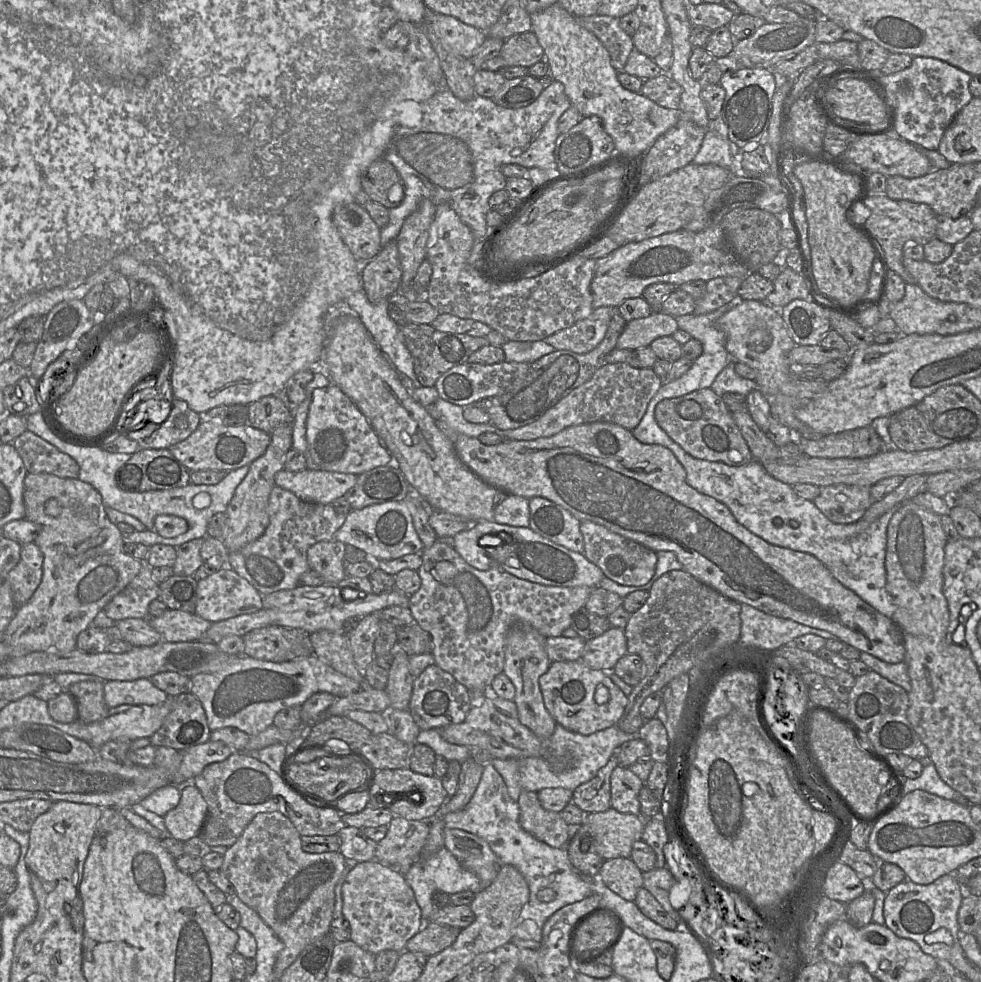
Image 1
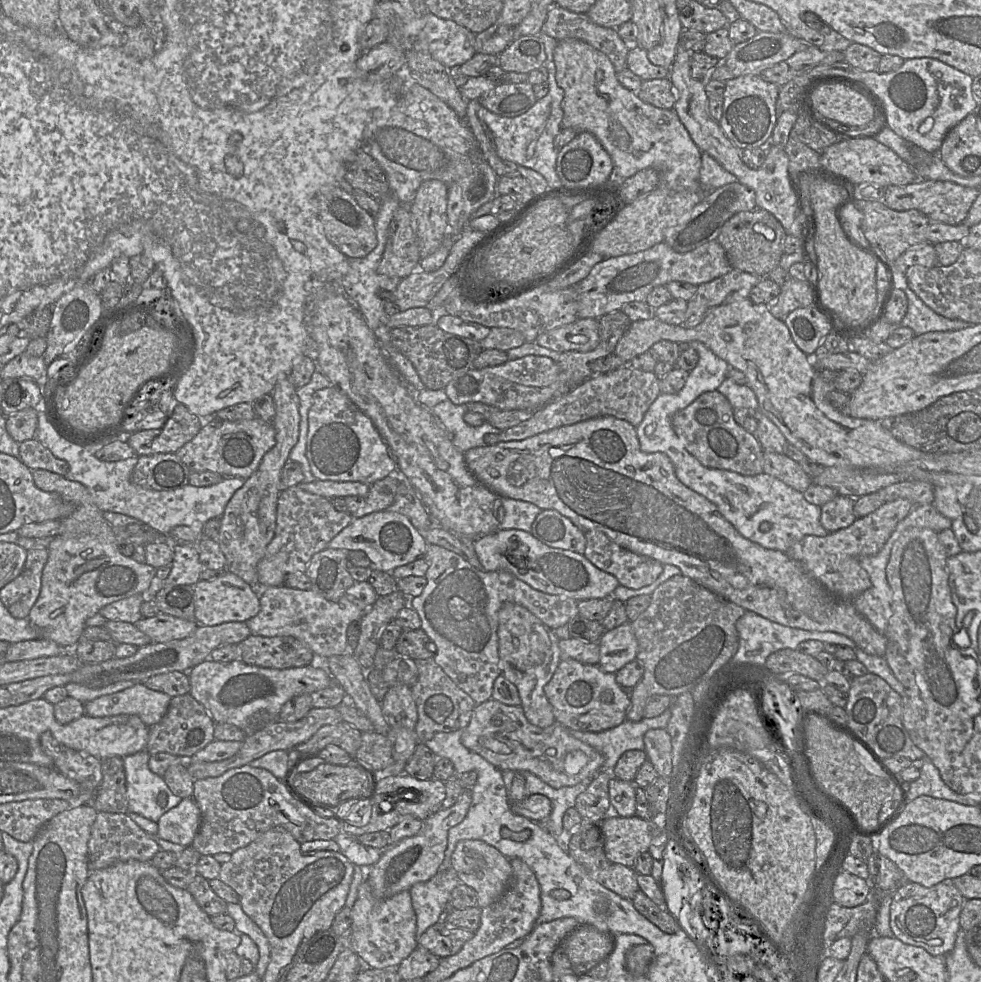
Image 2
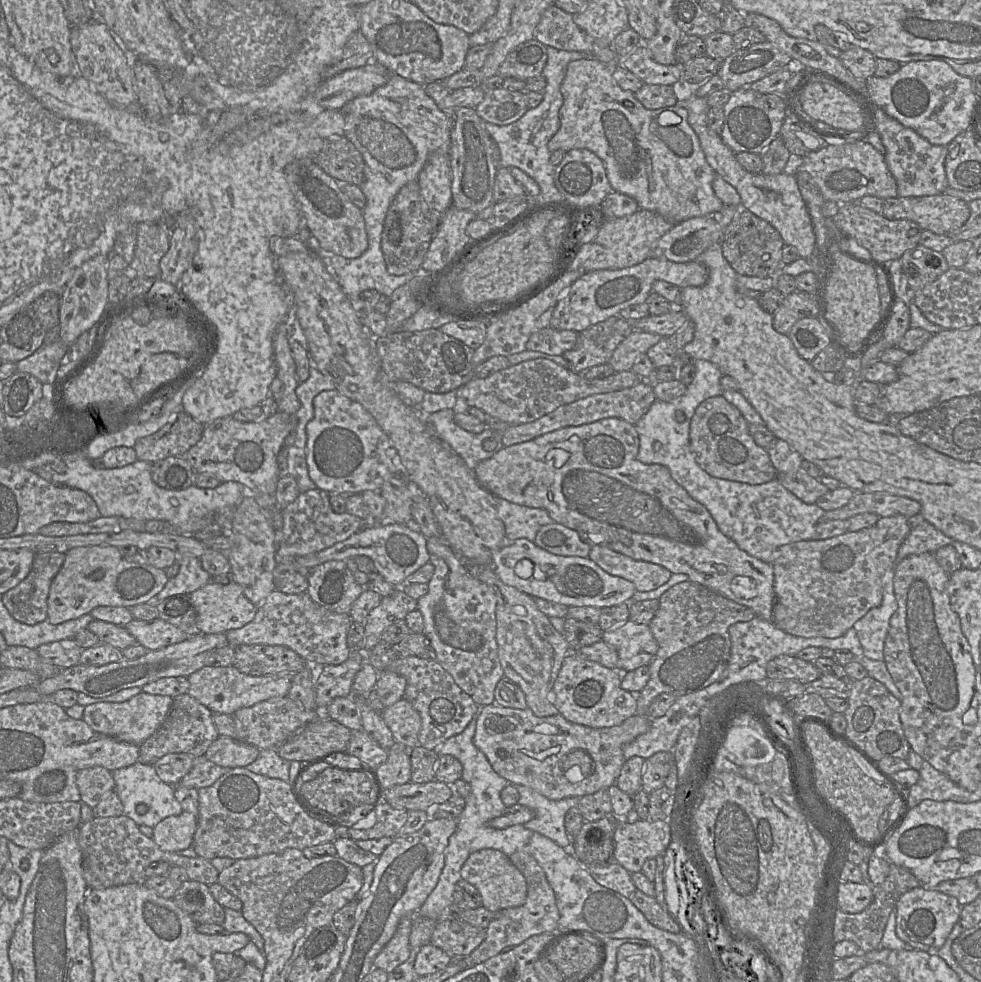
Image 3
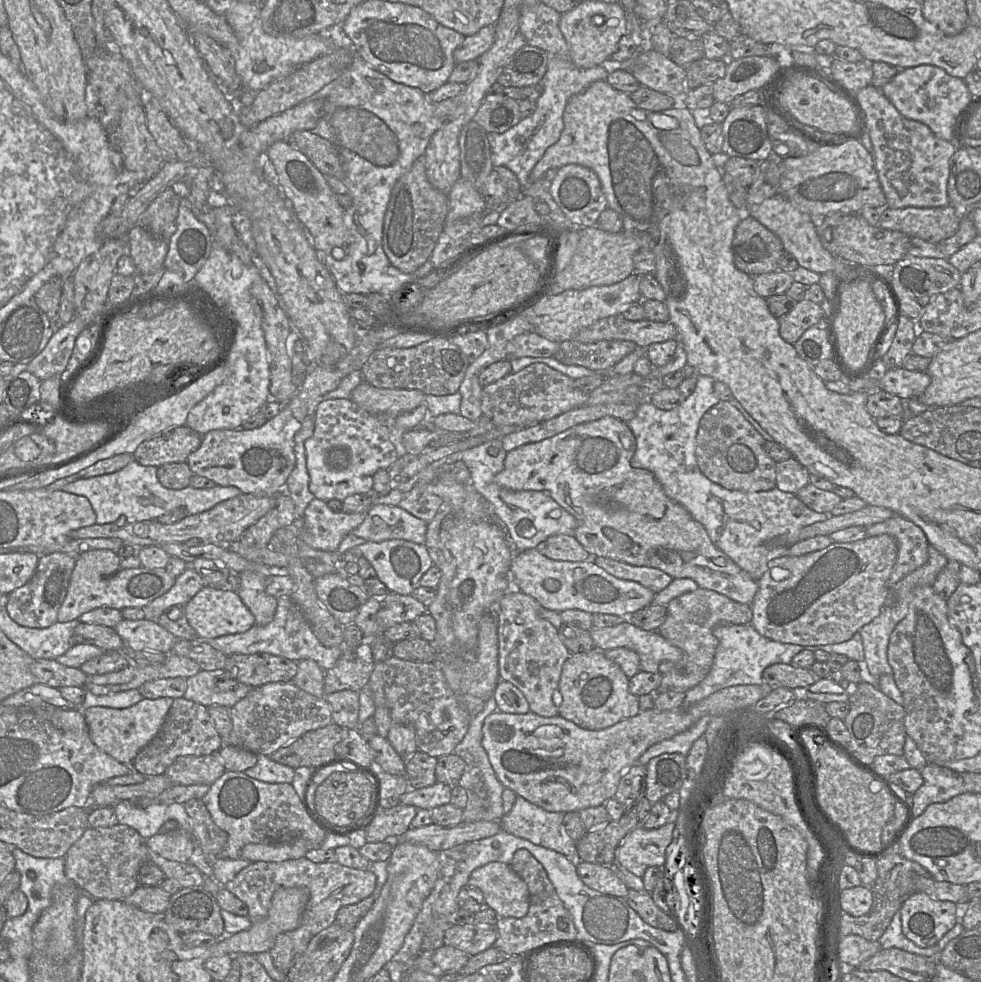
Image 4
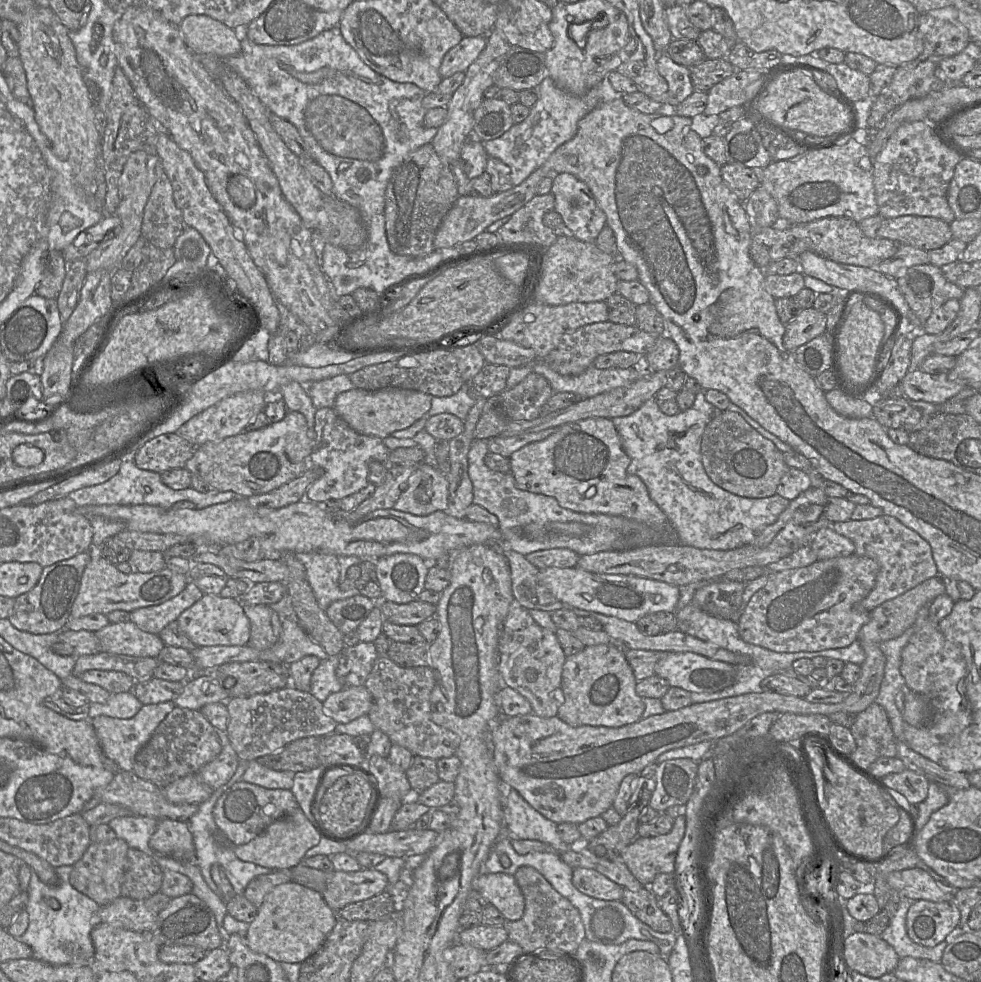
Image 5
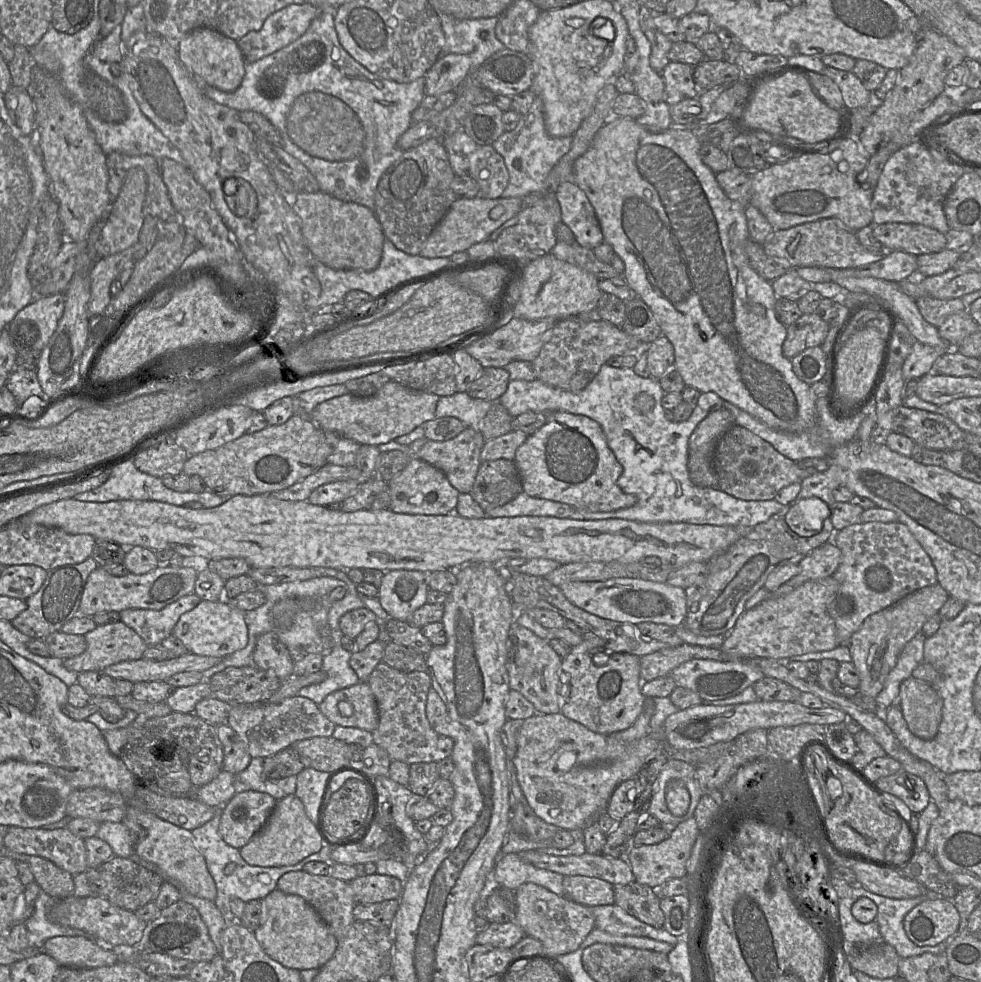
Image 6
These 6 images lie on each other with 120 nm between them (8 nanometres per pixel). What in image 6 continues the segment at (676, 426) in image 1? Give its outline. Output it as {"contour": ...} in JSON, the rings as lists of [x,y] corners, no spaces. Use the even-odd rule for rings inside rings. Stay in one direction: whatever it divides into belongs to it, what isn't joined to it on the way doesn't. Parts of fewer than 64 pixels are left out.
{"contour":[[[738,424],[733,425],[718,440],[713,467],[718,477],[718,489],[745,501],[773,500],[782,488],[795,482],[801,483],[807,476],[795,461],[780,454],[769,442]]]}

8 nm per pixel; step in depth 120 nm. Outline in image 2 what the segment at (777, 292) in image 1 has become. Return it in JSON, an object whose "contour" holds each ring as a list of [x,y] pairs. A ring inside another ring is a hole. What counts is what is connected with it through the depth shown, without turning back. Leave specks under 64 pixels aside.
{"contour":[[[791,277],[781,286],[779,296],[767,305],[775,318],[785,321],[788,314],[797,308],[815,308],[816,300],[817,294],[810,282]]]}

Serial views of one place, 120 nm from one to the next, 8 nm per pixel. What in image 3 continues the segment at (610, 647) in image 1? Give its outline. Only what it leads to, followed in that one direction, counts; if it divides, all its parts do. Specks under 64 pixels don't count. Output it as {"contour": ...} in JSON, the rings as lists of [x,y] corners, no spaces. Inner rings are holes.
{"contour":[[[630,620],[604,631],[601,640],[616,650],[619,672],[649,665],[658,651],[657,641],[649,626]]]}

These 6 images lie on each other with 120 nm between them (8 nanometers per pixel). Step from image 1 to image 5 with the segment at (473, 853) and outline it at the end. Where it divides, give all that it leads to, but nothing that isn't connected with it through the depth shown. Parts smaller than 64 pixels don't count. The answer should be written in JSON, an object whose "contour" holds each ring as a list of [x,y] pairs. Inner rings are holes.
{"contour":[[[484,873],[475,879],[474,889],[496,907],[507,921],[516,921],[523,916],[524,896],[514,876]]]}

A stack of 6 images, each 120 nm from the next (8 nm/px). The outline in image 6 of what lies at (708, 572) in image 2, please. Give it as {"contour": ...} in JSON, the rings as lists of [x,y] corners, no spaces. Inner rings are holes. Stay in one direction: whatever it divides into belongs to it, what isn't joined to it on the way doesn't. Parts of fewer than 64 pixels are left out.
{"contour":[[[564,411],[550,414],[550,419],[516,450],[514,462],[519,470],[523,491],[535,498],[566,503],[591,512],[609,512],[629,508],[637,503],[634,494],[625,493],[617,484],[623,466],[608,446],[601,425],[595,420]]]}

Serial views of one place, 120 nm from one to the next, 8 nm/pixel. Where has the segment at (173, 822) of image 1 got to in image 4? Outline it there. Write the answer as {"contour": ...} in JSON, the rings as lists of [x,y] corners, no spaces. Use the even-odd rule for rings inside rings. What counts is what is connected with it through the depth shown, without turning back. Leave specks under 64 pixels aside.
{"contour":[[[180,828],[167,833],[157,833],[146,840],[146,844],[158,855],[176,862],[189,862],[195,847],[193,836]]]}

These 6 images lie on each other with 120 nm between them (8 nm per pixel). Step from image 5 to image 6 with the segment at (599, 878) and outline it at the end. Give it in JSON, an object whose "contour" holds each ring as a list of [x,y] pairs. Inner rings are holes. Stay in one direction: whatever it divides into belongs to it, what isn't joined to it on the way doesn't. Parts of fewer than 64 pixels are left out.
{"contour":[[[564,876],[566,897],[584,906],[614,904],[614,886],[602,879],[589,876]]]}

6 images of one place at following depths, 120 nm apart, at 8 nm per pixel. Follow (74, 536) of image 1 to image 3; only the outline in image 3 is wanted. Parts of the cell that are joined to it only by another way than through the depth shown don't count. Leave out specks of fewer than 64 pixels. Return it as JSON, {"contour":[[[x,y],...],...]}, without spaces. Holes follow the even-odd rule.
{"contour":[[[95,545],[72,548],[65,553],[64,563],[51,582],[46,620],[57,625],[89,614],[98,606],[131,608],[153,602],[167,580],[164,570],[149,564],[129,562],[121,556],[117,547]]]}

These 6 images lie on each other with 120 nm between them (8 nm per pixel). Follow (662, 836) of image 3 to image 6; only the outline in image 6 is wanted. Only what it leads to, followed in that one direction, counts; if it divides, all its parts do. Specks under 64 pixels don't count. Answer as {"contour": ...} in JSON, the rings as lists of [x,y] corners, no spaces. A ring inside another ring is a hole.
{"contour":[[[692,817],[679,823],[662,842],[632,847],[626,855],[626,861],[631,867],[635,881],[652,888],[662,885],[668,879],[686,876],[686,862],[698,835],[699,828]]]}

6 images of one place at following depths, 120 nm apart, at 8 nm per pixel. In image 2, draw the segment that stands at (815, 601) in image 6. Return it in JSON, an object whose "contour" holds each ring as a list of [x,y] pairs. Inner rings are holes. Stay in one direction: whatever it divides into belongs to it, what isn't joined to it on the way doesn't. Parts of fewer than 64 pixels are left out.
{"contour":[[[905,498],[883,503],[872,513],[857,518],[852,525],[826,536],[805,536],[787,553],[793,560],[818,580],[837,599],[853,602],[854,599],[871,586],[868,572],[861,566],[863,557],[876,555],[885,545],[900,521],[910,513],[914,504]]]}

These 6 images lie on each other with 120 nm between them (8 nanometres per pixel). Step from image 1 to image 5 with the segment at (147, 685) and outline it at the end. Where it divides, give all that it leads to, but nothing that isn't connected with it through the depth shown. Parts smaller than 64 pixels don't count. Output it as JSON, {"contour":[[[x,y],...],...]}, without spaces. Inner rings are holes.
{"contour":[[[173,701],[157,704],[146,704],[139,712],[128,719],[119,719],[108,716],[97,716],[91,723],[105,756],[113,761],[119,770],[131,770],[137,752],[149,741],[157,726],[174,709]]]}

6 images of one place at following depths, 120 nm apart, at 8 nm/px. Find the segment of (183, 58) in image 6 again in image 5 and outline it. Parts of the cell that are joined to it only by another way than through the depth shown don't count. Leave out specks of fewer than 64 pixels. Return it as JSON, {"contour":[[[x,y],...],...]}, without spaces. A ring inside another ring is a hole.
{"contour":[[[186,16],[178,27],[187,47],[197,56],[211,54],[226,59],[241,52],[237,33],[209,16]]]}

